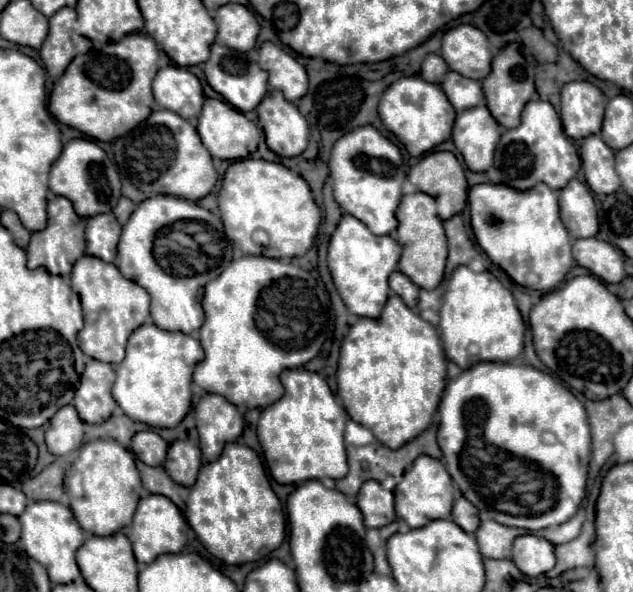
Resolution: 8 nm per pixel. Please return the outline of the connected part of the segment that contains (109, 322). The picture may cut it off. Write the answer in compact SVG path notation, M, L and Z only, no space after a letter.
M84 255L80 261L76 261L72 269L71 286L73 292L79 295L86 319L84 329L78 333L80 349L92 359L104 363L120 363L124 359L124 349L130 333L138 329L150 315L148 293L134 281L122 277L116 265L104 263L92 255Z

